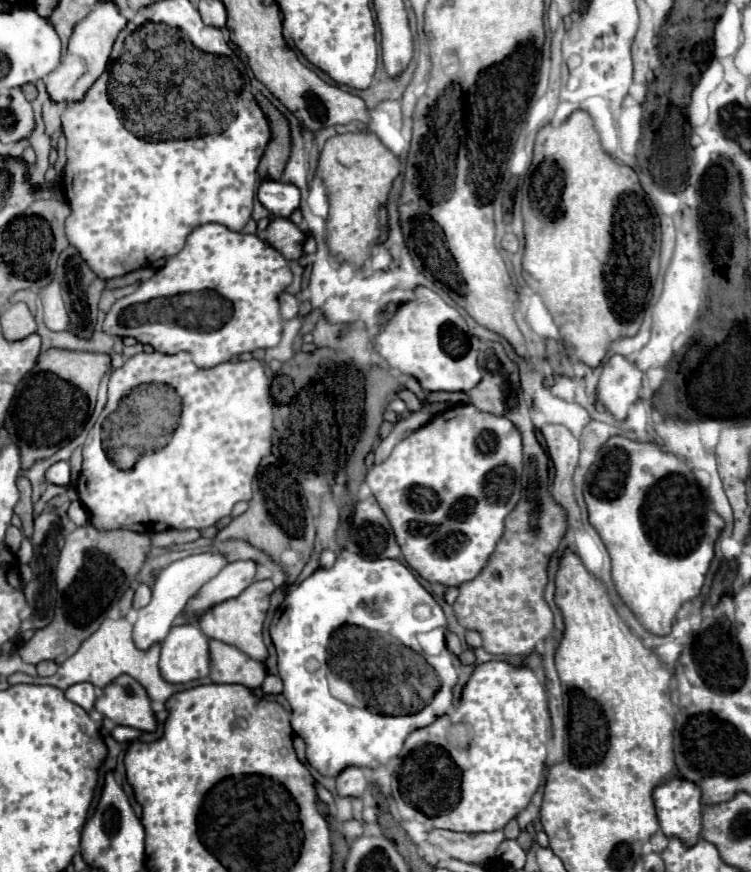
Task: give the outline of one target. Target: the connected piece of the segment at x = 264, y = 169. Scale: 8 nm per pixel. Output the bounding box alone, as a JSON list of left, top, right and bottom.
[256,95,292,181]

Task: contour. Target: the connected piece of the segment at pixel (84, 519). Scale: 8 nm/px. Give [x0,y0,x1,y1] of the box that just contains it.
[68,501,90,527]

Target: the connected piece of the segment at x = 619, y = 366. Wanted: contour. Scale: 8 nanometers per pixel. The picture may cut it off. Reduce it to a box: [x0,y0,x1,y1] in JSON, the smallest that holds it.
[598,355,642,419]

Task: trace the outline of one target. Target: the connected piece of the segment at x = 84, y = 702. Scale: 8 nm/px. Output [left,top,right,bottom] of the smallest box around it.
[66,683,96,711]

